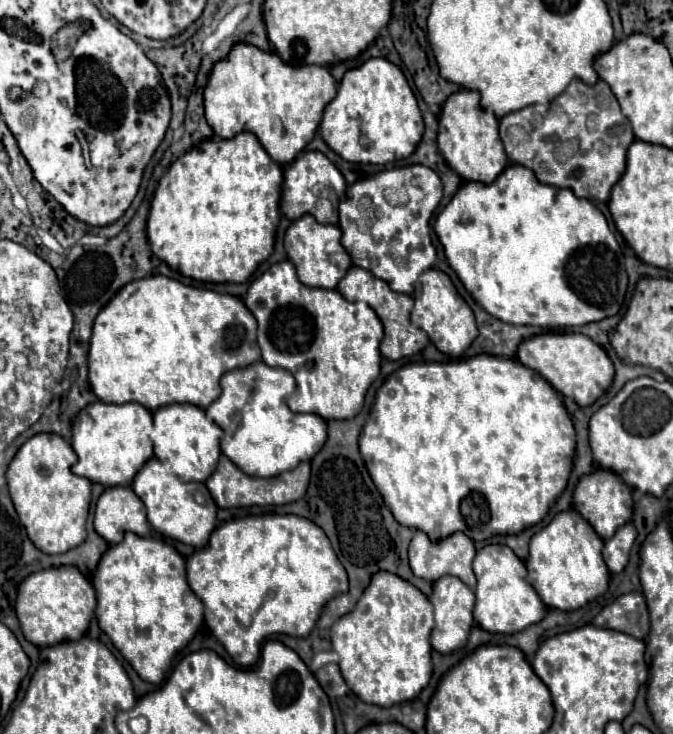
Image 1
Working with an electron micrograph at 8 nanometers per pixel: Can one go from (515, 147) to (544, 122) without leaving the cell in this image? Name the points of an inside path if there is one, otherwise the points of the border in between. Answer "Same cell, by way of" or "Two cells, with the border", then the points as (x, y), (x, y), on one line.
Same cell, by way of (531, 146)

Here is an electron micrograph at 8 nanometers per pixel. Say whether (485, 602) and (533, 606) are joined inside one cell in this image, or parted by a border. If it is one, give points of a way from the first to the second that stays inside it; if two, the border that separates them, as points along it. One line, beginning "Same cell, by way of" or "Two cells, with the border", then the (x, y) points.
Same cell, by way of (490, 598), (517, 603)

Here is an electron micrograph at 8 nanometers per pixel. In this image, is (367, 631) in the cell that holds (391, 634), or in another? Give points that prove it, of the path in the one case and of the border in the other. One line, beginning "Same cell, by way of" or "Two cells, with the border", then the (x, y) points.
Same cell, by way of (383, 622)

